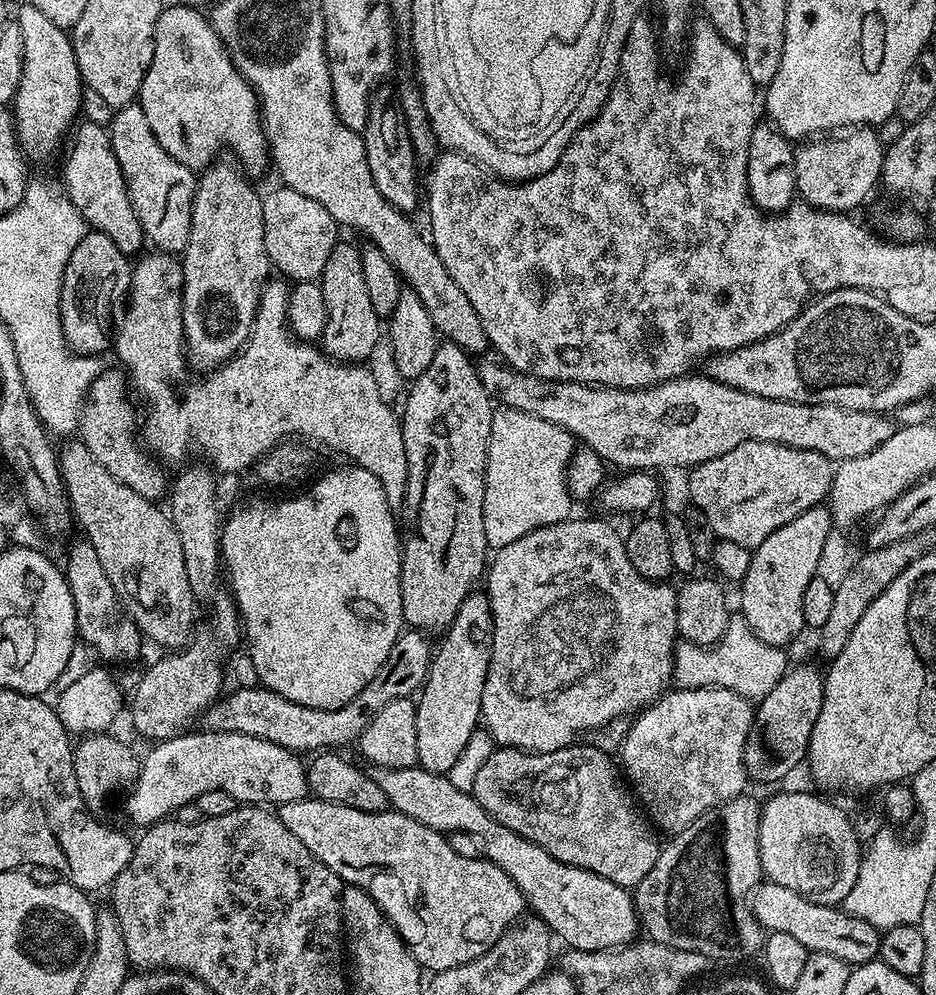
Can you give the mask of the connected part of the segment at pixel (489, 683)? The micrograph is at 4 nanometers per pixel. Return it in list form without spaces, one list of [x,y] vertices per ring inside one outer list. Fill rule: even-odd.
[[[569,518],[560,520],[557,524],[546,524],[541,528],[530,530],[528,534],[522,534],[518,538],[495,549],[496,557],[488,568],[488,588],[486,595],[496,614],[496,656],[488,660],[486,678],[482,686],[482,702],[480,703],[480,720],[488,735],[497,745],[510,748],[522,748],[530,752],[553,752],[560,748],[560,740],[572,732],[572,728],[584,728],[584,724],[599,724],[603,729],[610,725],[611,720],[620,718],[620,708],[628,708],[628,704],[636,704],[636,700],[644,700],[644,696],[651,696],[656,700],[652,692],[660,687],[660,680],[670,680],[674,664],[647,664],[644,660],[640,664],[622,664],[622,600],[630,598],[662,598],[662,602],[668,606],[668,598],[676,596],[673,585],[668,582],[657,582],[642,578],[630,566],[630,560],[624,553],[624,541],[621,533],[616,533],[604,520],[575,520]],[[564,632],[576,632],[576,636],[568,636],[568,652],[584,652],[584,656],[560,656],[564,648],[556,648],[556,644],[564,644]]]

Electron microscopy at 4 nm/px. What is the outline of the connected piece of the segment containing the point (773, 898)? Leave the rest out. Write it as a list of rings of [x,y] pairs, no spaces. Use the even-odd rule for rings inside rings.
[[[761,882],[750,893],[750,905],[758,923],[768,932],[791,934],[806,946],[809,952],[834,954],[834,958],[849,966],[866,964],[877,959],[880,950],[880,932],[870,922],[851,916],[843,907],[833,906],[800,896],[786,886]]]

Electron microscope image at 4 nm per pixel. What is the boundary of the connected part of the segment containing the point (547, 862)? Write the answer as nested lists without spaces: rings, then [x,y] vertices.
[[[377,764],[367,769],[368,776],[374,782],[378,782],[382,794],[386,794],[389,805],[395,811],[401,812],[404,816],[414,818],[422,826],[441,834],[448,832],[465,832],[470,839],[478,844],[479,855],[491,864],[496,864],[511,880],[518,886],[518,890],[524,895],[527,907],[537,917],[544,920],[545,926],[552,934],[561,936],[569,949],[578,951],[596,951],[606,947],[616,946],[618,943],[627,944],[637,939],[638,921],[636,918],[636,905],[634,896],[629,889],[623,888],[621,884],[610,882],[598,874],[594,874],[585,868],[579,868],[573,864],[567,864],[561,860],[554,859],[547,850],[522,838],[514,830],[502,826],[476,801],[471,791],[463,792],[454,786],[447,775],[439,776],[428,768],[417,766],[414,768],[383,768]]]

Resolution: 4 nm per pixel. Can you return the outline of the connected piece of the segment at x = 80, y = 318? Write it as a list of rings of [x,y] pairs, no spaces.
[[[95,230],[85,231],[84,236],[74,246],[68,261],[64,266],[64,274],[60,277],[60,322],[64,332],[65,342],[74,352],[81,354],[100,354],[104,347],[109,347],[110,333],[114,328],[116,312],[116,300],[123,301],[128,295],[128,289],[132,286],[132,264],[129,257],[106,234]]]

